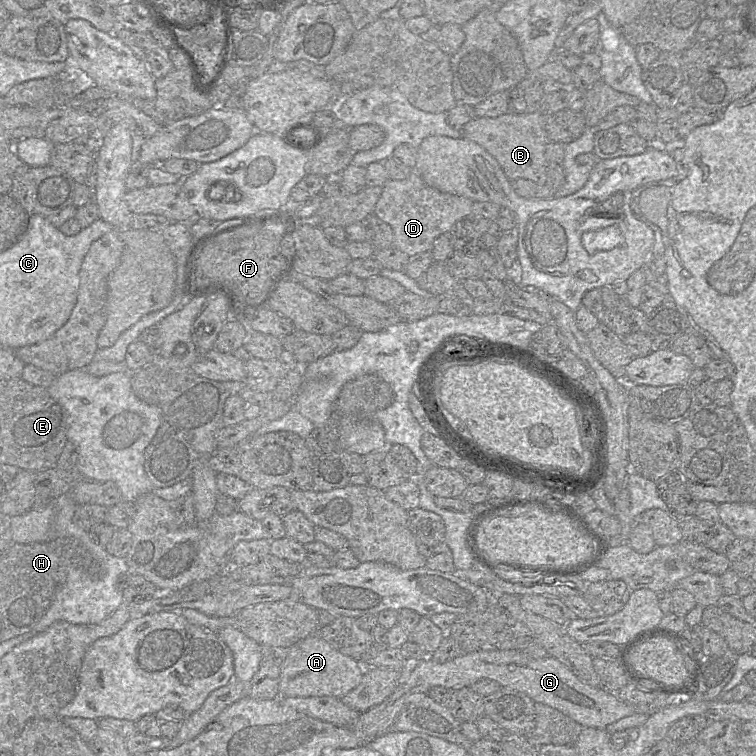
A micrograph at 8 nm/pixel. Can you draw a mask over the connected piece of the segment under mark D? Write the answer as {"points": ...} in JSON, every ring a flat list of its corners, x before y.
{"points":[[413,170,405,180,388,180,384,184,373,214,392,228,393,246,414,256,431,252,437,237,451,232,458,221,471,216,472,206,473,201,468,198,442,193,428,186]]}

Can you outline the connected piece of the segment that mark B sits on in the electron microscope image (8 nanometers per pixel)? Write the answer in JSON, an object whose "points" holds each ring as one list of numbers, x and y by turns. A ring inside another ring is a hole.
{"points":[[506,112,498,117,474,117,461,129,467,138,491,154,509,180,528,179,539,185,546,184,545,150,549,143,546,117,540,112,514,114]]}

